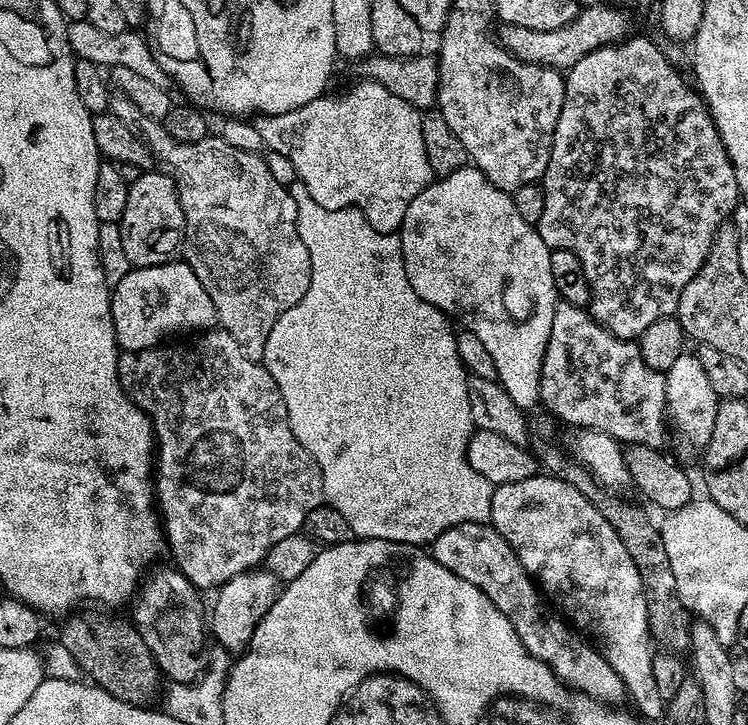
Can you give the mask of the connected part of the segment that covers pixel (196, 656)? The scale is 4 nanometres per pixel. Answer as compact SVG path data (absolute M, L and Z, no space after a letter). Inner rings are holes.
M175 566L167 567L153 567L143 577L131 605L130 619L152 651L161 673L173 684L190 684L205 675L204 667L208 664L210 632L206 627L206 604L200 601L201 589L192 585Z

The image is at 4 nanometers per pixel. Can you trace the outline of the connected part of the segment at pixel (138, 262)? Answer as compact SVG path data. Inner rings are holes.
M144 170L136 182L129 184L126 211L122 214L118 231L120 248L132 268L173 263L184 243L182 202L174 178L159 170Z

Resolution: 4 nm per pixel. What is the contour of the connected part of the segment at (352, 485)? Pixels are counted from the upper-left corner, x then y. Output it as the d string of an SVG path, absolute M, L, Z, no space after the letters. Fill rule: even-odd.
M296 182L293 185L290 191L296 203L296 229L302 242L306 242L306 250L310 250L310 290L306 290L306 294L302 294L297 304L290 306L290 310L286 310L278 318L278 322L274 322L274 330L270 330L270 338L266 338L262 363L270 378L278 382L278 390L282 394L282 402L286 402L288 421L290 430L294 430L294 438L298 438L298 442L306 446L314 462L318 462L326 503L346 518L353 537L361 540L389 540L399 544L428 546L436 540L438 534L459 524L489 523L492 519L494 486L486 478L482 478L482 474L478 474L478 470L474 470L474 466L470 466L468 461L468 443L474 431L468 397L470 373L460 361L456 349L457 333L452 332L453 325L449 317L430 306L430 302L418 298L414 286L410 286L410 278L406 278L400 238L396 232L380 231L369 217L363 216L355 208L339 208L336 212L326 210L318 206L314 198L310 198L304 184Z

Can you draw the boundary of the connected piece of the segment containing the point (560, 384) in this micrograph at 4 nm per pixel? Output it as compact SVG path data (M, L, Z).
M557 303L554 310L554 326L550 326L550 342L546 342L546 354L542 358L540 375L540 404L557 421L572 424L573 429L592 428L607 436L613 436L621 445L641 444L663 449L664 435L669 435L666 423L666 382L664 373L654 370L640 353L636 340L623 340L592 319L592 313L572 304Z

